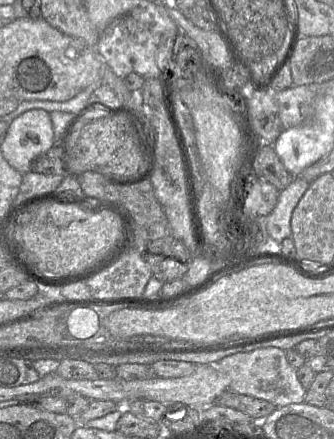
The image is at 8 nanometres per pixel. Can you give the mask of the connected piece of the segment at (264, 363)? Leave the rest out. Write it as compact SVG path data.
M265 347L235 353L218 361L218 369L230 377L228 389L239 394L269 401L277 408L304 402L307 390L298 380L297 369L288 363L282 349Z

